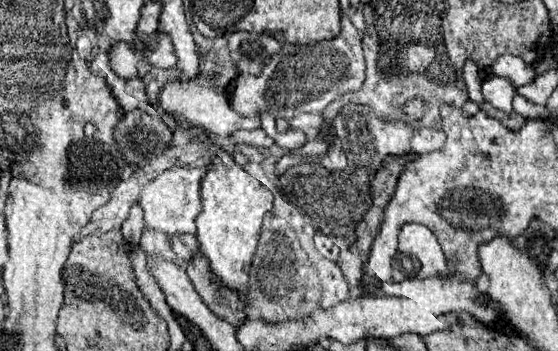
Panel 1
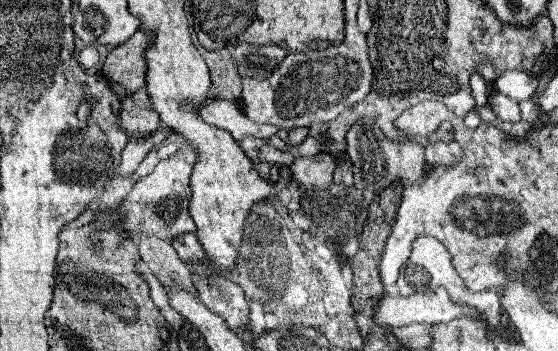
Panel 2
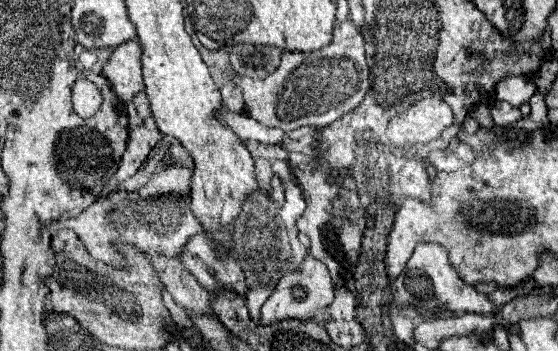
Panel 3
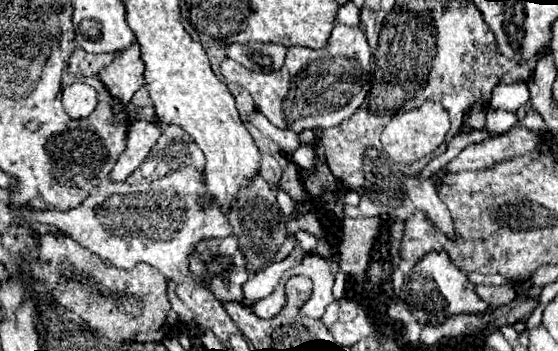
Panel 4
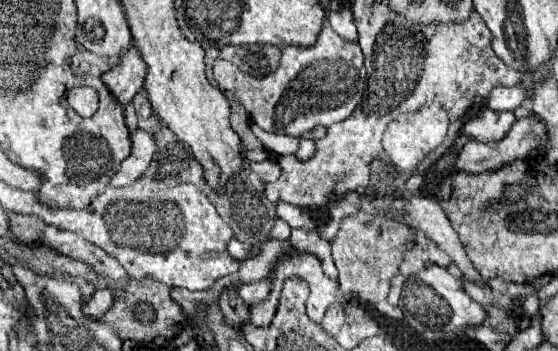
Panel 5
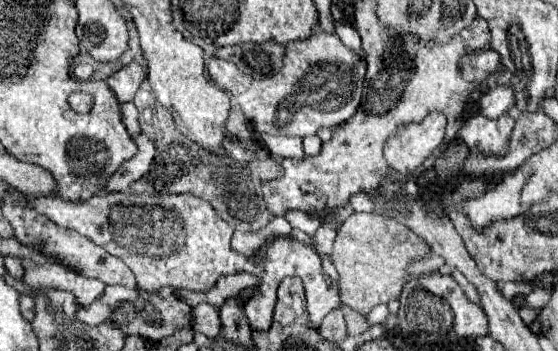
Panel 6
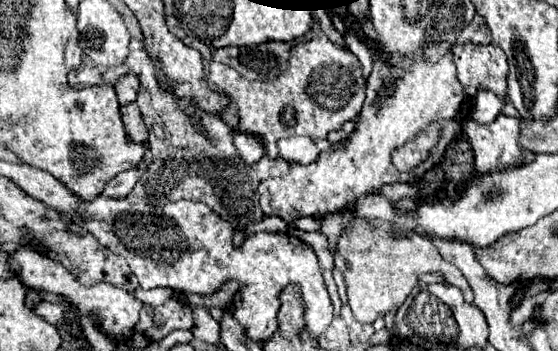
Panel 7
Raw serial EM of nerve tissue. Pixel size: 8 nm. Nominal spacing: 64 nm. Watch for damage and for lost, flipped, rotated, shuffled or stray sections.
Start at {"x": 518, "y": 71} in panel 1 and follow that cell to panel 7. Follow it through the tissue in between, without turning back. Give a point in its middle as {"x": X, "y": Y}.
{"x": 487, "y": 107}

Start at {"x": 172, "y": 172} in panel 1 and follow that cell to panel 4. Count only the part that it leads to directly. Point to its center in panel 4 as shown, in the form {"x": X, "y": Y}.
{"x": 127, "y": 225}

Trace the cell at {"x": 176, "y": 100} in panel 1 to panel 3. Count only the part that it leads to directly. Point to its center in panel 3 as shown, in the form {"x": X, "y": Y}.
{"x": 246, "y": 128}

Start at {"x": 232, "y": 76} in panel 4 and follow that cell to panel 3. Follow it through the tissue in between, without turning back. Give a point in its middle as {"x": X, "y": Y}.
{"x": 312, "y": 89}

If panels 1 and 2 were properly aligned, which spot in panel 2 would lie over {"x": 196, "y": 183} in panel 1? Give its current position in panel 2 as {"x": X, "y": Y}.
{"x": 191, "y": 174}

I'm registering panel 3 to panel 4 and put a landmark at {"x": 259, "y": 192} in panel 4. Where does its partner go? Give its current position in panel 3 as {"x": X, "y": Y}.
{"x": 253, "y": 193}

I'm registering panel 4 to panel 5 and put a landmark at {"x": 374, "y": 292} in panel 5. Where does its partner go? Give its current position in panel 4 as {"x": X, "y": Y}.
{"x": 376, "y": 291}

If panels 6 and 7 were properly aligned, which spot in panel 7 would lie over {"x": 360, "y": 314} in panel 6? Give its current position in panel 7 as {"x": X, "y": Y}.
{"x": 363, "y": 315}

